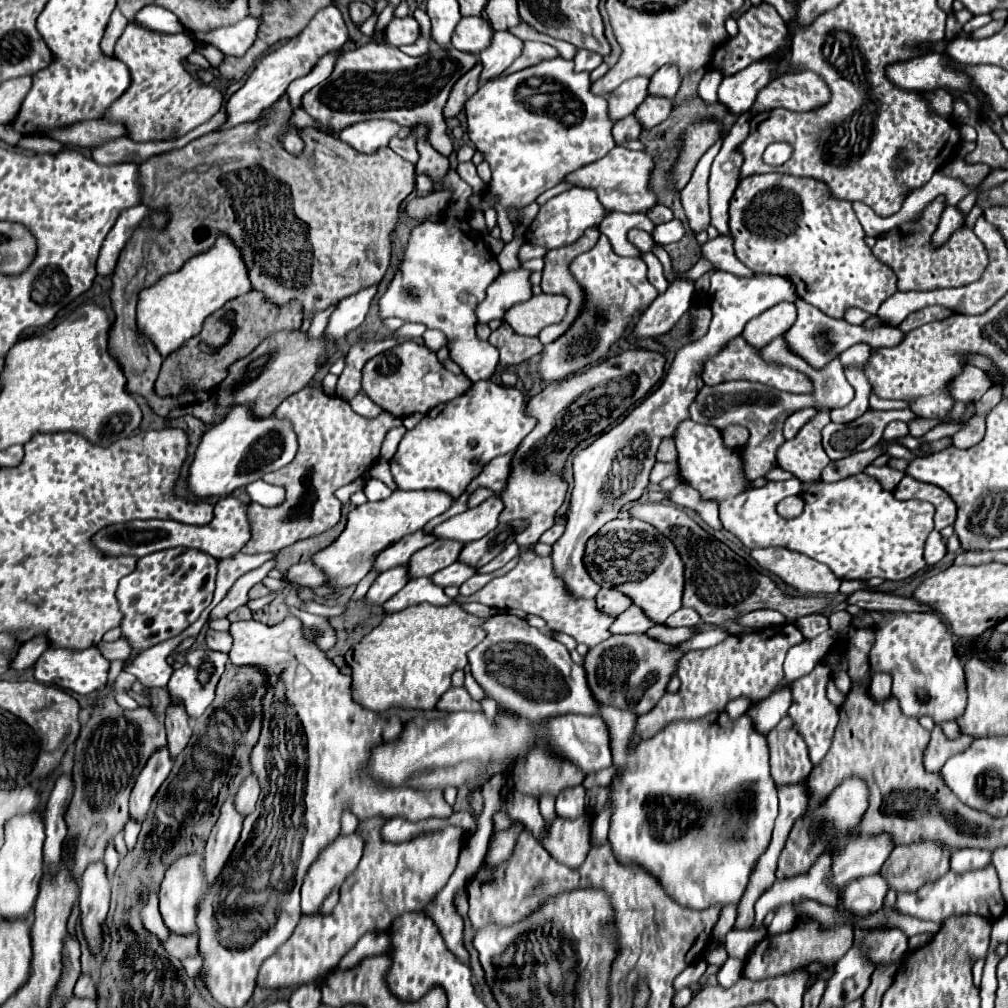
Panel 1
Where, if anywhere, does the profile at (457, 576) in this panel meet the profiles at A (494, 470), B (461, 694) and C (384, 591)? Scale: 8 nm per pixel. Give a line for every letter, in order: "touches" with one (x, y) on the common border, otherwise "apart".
A: apart
B: apart
C: apart

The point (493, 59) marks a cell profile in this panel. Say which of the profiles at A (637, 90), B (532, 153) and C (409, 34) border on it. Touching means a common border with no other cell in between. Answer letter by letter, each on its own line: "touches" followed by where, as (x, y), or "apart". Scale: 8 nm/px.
A: apart
B: touches (489, 79)
C: apart

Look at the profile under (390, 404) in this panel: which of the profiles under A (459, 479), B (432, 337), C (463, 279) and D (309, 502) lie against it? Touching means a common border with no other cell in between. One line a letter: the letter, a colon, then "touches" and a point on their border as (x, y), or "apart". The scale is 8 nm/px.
A: touches (448, 401)
B: touches (427, 347)
C: touches (467, 377)
D: touches (392, 414)

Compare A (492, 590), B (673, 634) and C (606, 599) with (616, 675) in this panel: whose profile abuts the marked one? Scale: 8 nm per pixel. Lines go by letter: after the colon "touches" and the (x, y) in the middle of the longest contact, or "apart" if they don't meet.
A: touches (600, 642)
B: touches (662, 641)
C: apart

